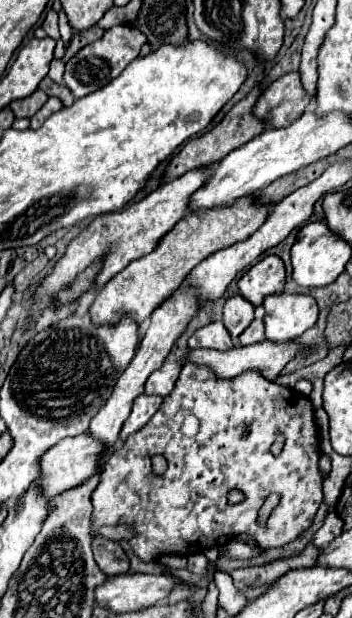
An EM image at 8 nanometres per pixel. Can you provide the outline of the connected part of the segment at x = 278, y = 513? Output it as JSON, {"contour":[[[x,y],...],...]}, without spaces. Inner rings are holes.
{"contour":[[[185,363],[173,393],[165,397],[165,403],[159,407],[153,419],[143,429],[133,433],[133,437],[129,437],[121,449],[113,451],[105,463],[101,481],[91,497],[91,523],[95,527],[121,523],[131,525],[135,529],[135,537],[129,541],[129,545],[143,561],[153,561],[157,553],[177,553],[185,557],[203,553],[215,545],[227,545],[241,533],[255,537],[261,547],[281,547],[291,543],[311,525],[317,507],[321,505],[323,475],[319,475],[317,461],[319,437],[313,421],[313,407],[307,397],[295,389],[267,381],[261,373],[245,371],[233,379],[221,379],[207,365]],[[245,427],[249,427],[247,437],[243,437]],[[279,435],[285,437],[285,447],[281,455],[275,457],[271,455],[269,447]],[[157,453],[161,453],[169,465],[161,477],[151,473],[149,459]],[[231,489],[241,491],[245,499],[229,505],[227,493]],[[273,491],[281,495],[281,501],[273,509],[267,525],[257,525],[257,513]]]}

